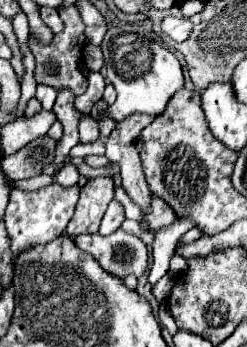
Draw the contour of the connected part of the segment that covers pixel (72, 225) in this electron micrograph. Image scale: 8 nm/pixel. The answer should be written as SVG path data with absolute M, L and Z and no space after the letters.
M93 178L81 188L81 196L75 208L75 214L67 226L67 234L73 238L77 234L91 234L97 232L103 212L107 210L109 202L113 200L115 184L113 178Z

